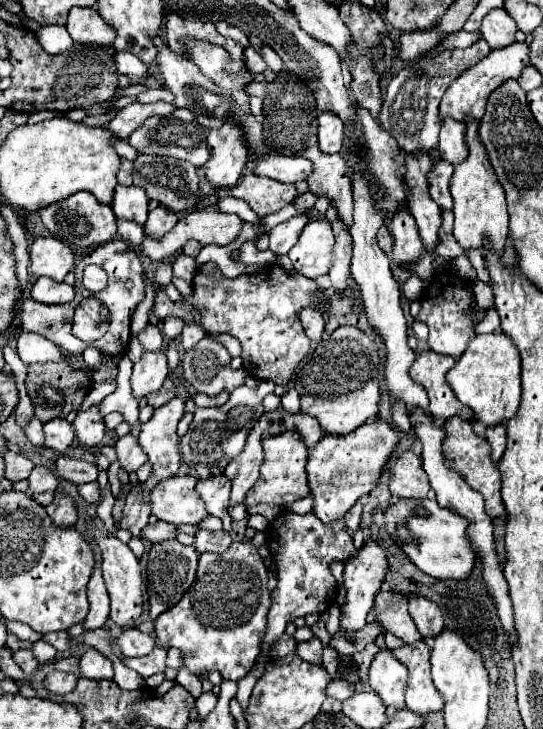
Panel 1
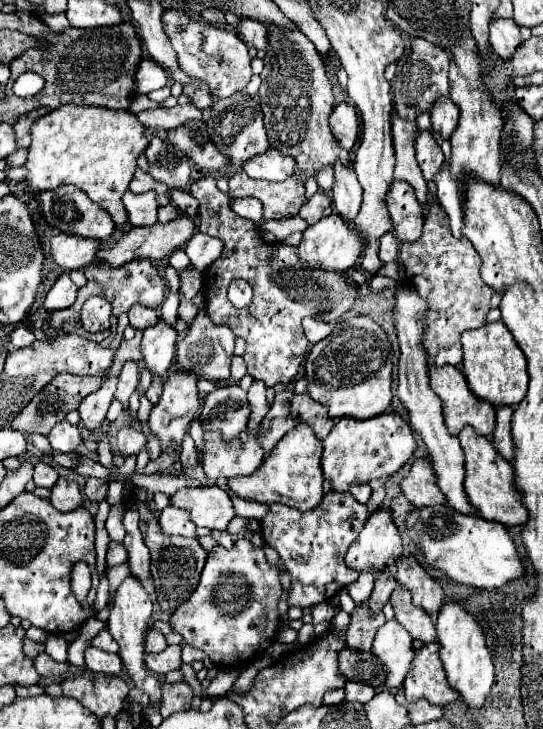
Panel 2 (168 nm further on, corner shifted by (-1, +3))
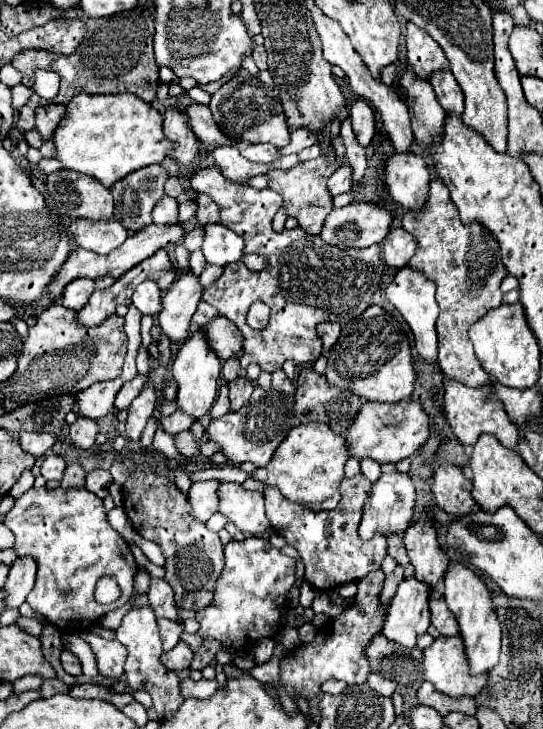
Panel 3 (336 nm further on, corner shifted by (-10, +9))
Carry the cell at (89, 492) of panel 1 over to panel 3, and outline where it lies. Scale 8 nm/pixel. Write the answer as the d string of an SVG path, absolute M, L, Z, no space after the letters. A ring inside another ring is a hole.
M94 469L86 475L86 489L90 489L94 495L98 495L100 499L104 499L108 495L108 487L112 483L112 475L110 471L104 469Z

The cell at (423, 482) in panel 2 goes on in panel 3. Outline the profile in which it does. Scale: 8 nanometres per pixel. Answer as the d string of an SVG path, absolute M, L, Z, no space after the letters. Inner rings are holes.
M446 465L438 467L434 473L432 493L438 507L454 517L464 517L464 513L478 511L476 501L472 499L472 481L468 481L460 467Z

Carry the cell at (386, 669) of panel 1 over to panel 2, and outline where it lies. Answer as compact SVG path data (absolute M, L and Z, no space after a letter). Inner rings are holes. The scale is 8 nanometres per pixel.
M395 619L387 621L375 635L371 653L379 657L381 663L385 665L387 671L385 685L389 689L399 689L405 681L405 675L413 667L415 651L411 641L413 641L411 635Z

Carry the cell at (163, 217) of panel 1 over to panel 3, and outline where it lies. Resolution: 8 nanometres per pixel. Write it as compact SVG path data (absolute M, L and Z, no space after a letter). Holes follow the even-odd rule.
M182 201L180 203L180 223L192 219L198 211L198 203L196 201Z

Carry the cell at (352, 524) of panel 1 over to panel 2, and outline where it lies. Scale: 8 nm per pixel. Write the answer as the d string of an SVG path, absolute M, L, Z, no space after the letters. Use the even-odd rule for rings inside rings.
M353 485L349 489L349 493L353 493L353 497L357 499L357 503L367 503L371 497L371 487L369 485Z

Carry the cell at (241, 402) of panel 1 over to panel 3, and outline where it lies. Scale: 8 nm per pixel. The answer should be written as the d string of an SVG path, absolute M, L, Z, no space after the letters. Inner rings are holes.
M244 375L230 381L228 389L230 389L230 411L238 411L240 407L244 407L248 403L252 391L254 391L250 379L246 379Z

